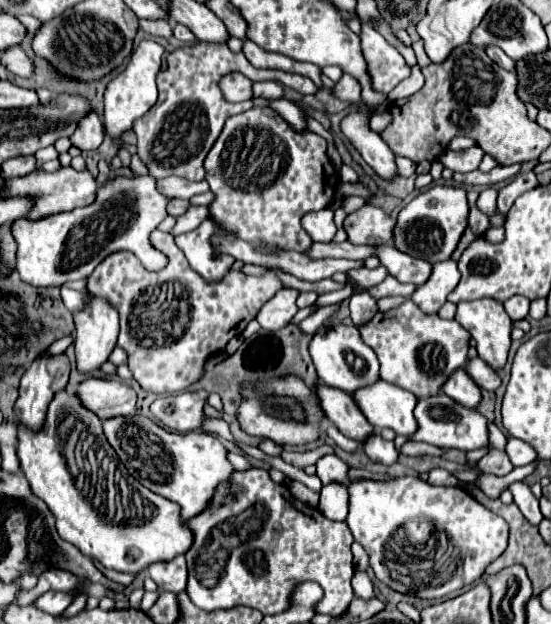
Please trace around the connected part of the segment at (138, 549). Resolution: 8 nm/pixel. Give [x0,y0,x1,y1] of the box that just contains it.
[18,389,192,575]

